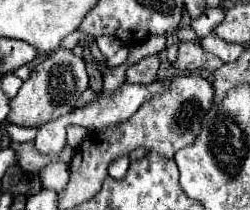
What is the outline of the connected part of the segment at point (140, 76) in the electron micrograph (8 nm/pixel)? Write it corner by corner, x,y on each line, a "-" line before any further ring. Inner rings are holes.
146,56
140,62
128,66
126,70
126,80
130,84
148,84
148,82
156,82
156,72
158,72
158,56

